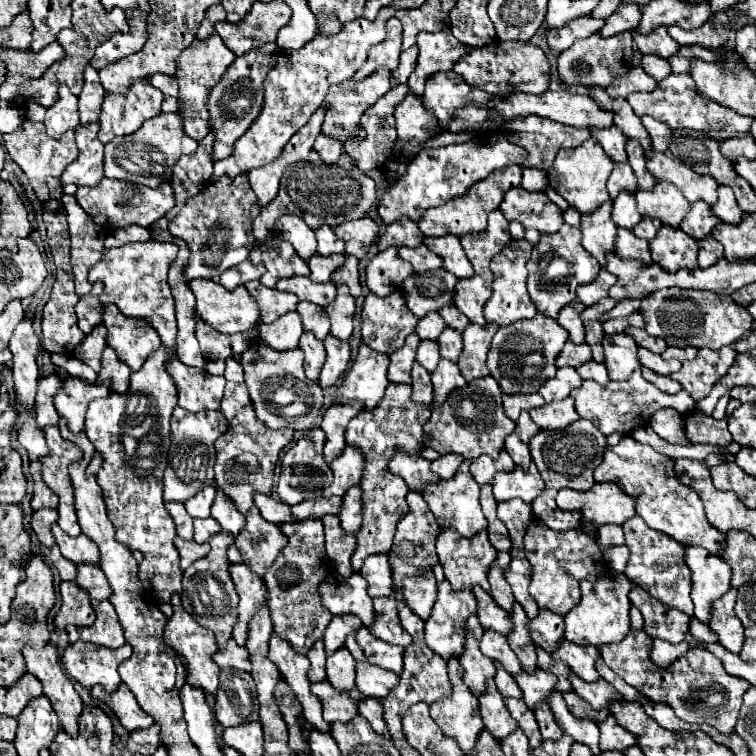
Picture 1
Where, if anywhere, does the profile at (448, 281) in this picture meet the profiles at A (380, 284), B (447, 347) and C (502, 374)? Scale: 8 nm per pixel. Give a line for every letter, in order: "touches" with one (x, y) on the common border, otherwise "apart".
A: touches (404, 278)
B: apart
C: apart

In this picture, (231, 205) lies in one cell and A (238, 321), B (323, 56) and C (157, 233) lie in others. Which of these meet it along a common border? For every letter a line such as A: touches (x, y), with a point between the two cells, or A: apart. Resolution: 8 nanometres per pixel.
A: touches (204, 278)
B: touches (230, 176)
C: touches (169, 229)

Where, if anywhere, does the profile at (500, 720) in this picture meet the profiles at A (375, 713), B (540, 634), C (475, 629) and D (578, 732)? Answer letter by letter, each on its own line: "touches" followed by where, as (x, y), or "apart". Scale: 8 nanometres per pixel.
A: apart
B: apart
C: touches (485, 686)
D: apart

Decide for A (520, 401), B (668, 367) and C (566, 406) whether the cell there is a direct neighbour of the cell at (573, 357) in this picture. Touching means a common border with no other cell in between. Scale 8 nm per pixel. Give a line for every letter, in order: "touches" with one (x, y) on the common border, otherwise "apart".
A: apart
B: apart
C: apart

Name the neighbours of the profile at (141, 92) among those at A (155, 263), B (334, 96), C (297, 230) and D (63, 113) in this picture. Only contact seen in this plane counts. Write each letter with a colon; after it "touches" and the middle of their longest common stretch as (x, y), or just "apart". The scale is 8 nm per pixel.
A: apart
B: apart
C: apart
D: apart

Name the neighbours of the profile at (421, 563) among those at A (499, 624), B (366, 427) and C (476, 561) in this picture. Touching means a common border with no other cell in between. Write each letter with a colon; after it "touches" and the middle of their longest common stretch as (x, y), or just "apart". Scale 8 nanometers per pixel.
A: apart
B: touches (399, 520)
C: touches (435, 547)

